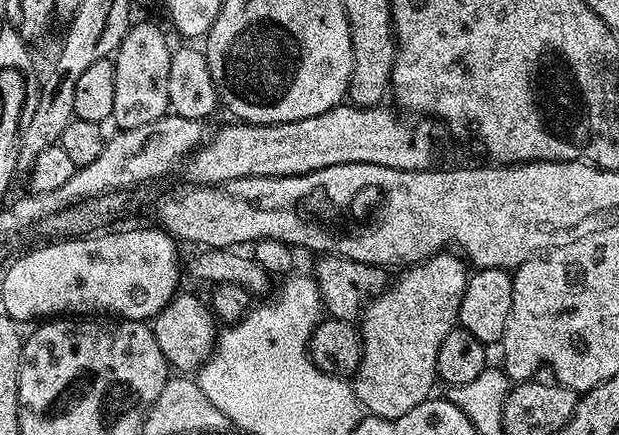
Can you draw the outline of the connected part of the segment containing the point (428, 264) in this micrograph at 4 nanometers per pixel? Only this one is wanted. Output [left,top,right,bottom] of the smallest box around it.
[352,251,468,419]

